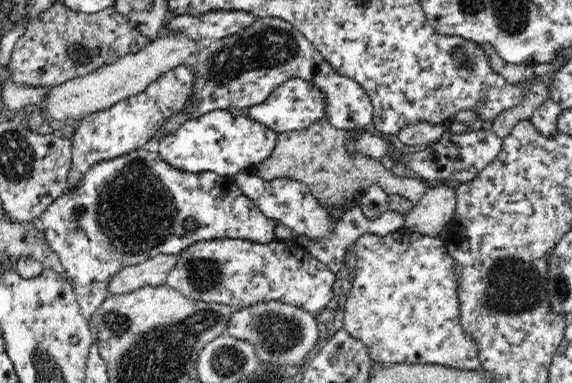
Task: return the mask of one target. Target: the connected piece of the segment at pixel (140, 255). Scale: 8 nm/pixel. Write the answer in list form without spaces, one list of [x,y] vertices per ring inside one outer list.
[[[142,148],[90,167],[79,184],[57,197],[44,211],[44,215],[32,221],[32,225],[42,231],[48,248],[59,256],[65,273],[70,277],[82,315],[87,320],[110,295],[106,293],[106,285],[122,267],[144,263],[161,254],[180,254],[200,241],[242,239],[260,244],[280,241],[276,234],[278,224],[263,215],[256,204],[237,187],[231,176],[221,176],[213,171],[199,174],[182,171],[165,162],[158,152]]]

